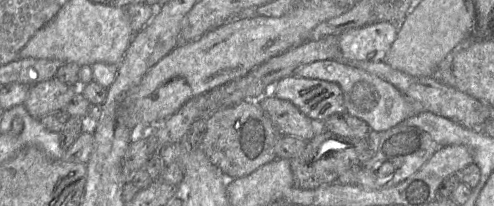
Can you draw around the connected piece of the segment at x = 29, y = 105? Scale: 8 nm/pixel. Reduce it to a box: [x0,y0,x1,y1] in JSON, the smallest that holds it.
[24,77,80,119]

